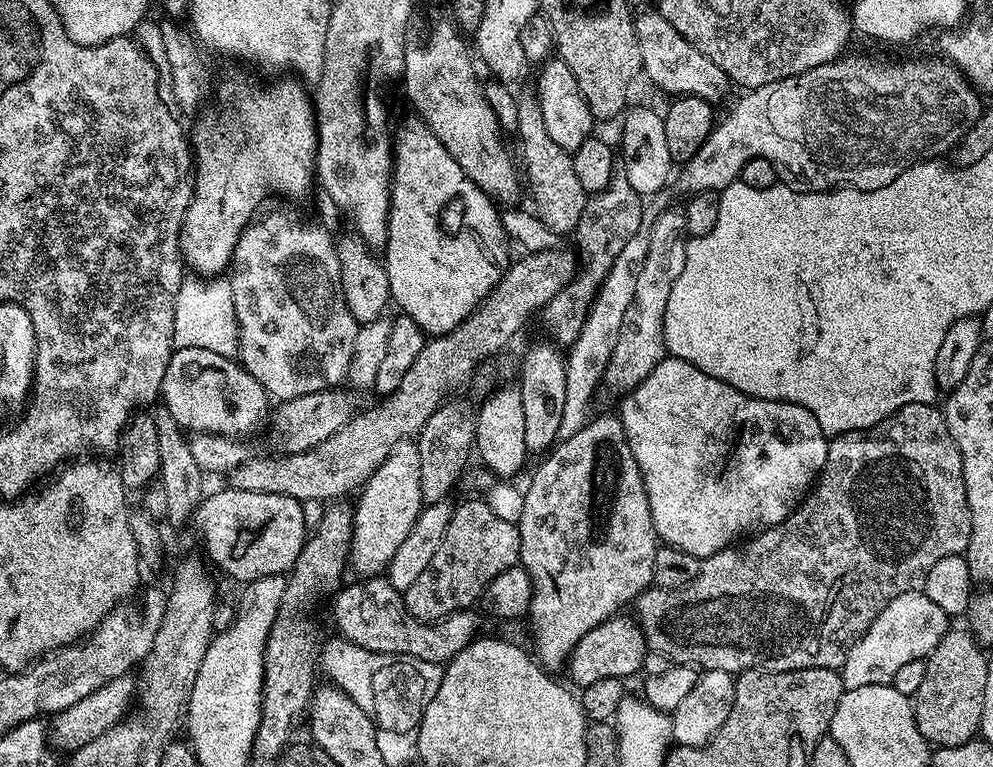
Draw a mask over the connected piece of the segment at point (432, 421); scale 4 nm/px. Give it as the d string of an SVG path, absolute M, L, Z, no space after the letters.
M449 398L440 404L430 418L426 418L426 426L422 426L420 435L415 437L414 442L418 446L418 458L422 461L422 494L425 505L439 504L445 499L444 496L459 480L468 464L468 459L473 459L474 445L476 442L476 426L473 413L468 413L468 408L460 400Z

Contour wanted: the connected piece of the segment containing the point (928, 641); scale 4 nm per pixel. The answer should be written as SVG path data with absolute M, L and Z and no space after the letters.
M923 590L898 594L898 598L890 601L876 615L874 622L870 622L870 626L859 633L860 641L853 648L847 649L846 662L842 669L845 689L892 683L894 674L898 674L898 669L906 666L906 662L927 658L934 650L934 646L938 646L938 642L942 642L942 638L949 630L950 617L935 602L930 602L930 598Z

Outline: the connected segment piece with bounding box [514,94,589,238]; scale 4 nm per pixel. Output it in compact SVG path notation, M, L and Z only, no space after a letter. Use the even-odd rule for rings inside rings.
M521 95L518 106L518 130L515 139L520 139L520 156L524 159L522 172L526 177L526 192L532 195L531 207L535 216L559 234L567 237L575 233L578 218L582 218L582 210L586 206L589 193L582 190L582 182L578 182L578 174L574 174L574 162L571 155L550 138L546 131L546 122L542 118L542 106L535 95ZM528 175L528 180L527 176ZM568 232L568 234L567 234Z

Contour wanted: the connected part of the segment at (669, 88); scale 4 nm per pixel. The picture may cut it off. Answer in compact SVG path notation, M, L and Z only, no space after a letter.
M659 10L651 11L637 11L634 16L643 75L648 75L649 82L657 84L662 91L669 92L669 97L697 96L703 100L719 102L730 89L727 74L714 66L714 62L710 62L702 50L690 46L690 42L686 42L686 38L682 38L682 34L678 34L670 22L666 22Z

